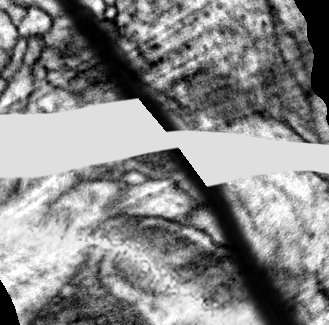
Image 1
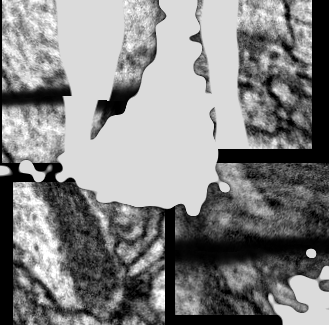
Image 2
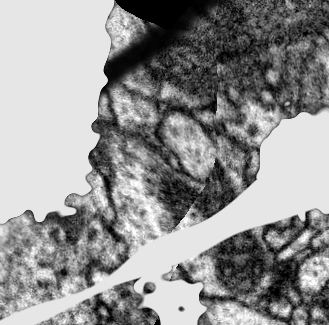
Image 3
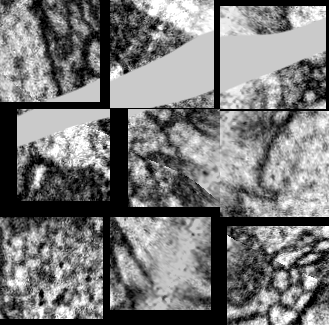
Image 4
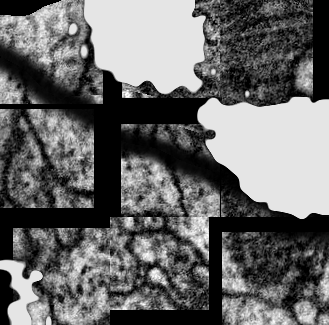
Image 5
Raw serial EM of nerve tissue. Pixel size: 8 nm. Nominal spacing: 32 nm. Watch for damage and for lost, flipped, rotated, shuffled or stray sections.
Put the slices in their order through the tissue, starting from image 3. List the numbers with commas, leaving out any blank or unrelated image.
3, 2, 5, 1, 4

